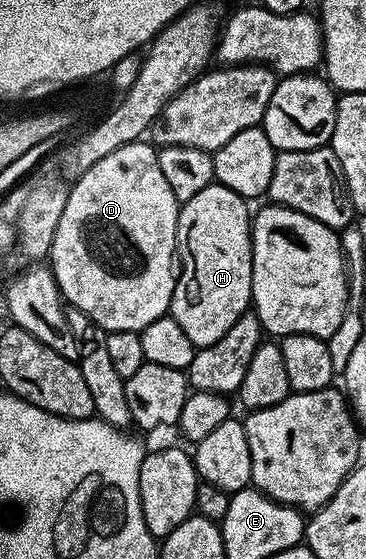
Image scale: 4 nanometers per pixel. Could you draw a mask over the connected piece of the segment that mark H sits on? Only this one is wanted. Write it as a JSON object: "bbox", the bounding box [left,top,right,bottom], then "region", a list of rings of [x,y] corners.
{"bbox":[170,182,252,348],"region":[[[211,182],[201,193],[182,204],[177,217],[177,278],[171,298],[170,318],[185,329],[185,337],[195,348],[208,347],[252,306],[251,220],[248,200],[233,189]]]}

